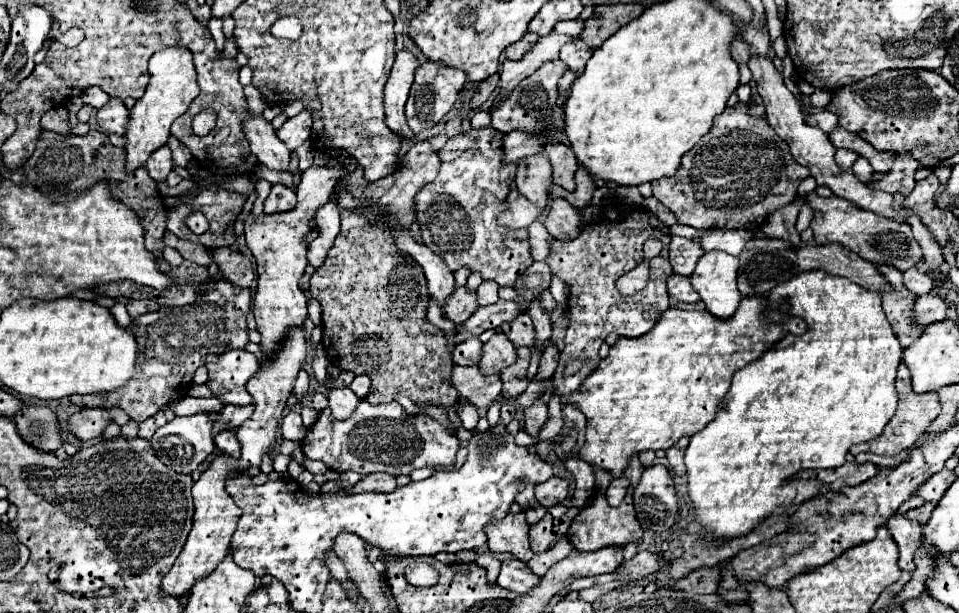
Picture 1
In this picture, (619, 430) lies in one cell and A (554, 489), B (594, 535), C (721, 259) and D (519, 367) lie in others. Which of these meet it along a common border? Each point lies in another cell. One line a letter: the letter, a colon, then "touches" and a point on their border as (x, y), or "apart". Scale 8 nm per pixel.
A: apart
B: touches (604, 469)
C: touches (724, 319)
D: apart

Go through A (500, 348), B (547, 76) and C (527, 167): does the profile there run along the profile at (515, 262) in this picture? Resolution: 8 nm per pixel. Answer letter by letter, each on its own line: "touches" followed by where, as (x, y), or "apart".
A: apart
B: touches (498, 131)
C: touches (515, 171)

